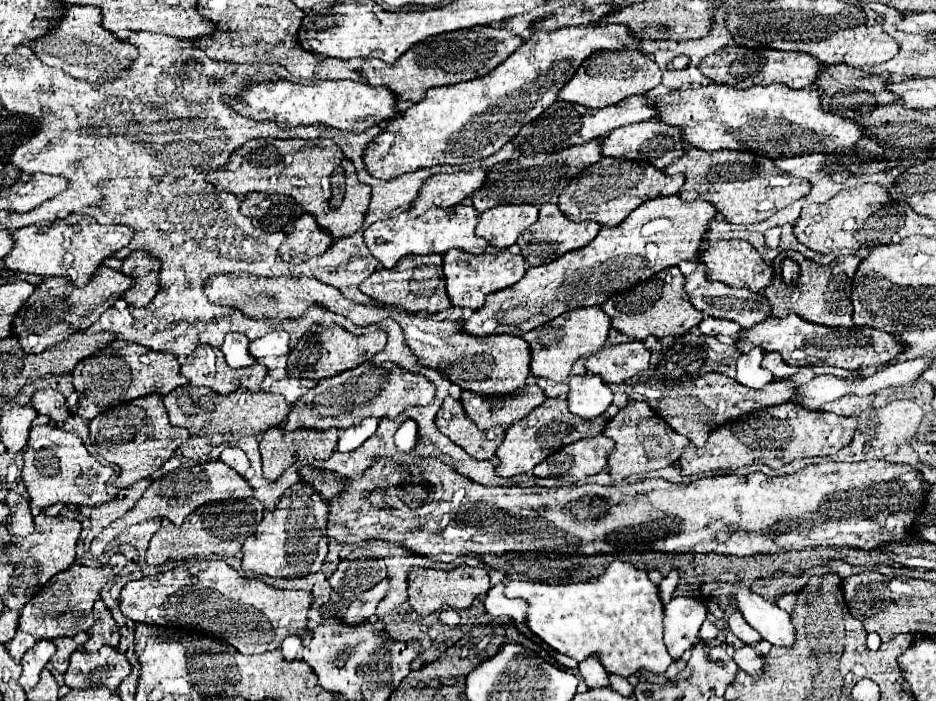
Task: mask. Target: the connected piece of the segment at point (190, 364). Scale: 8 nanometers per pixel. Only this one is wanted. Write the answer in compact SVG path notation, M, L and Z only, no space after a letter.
M200 345L190 357L186 357L182 365L182 375L190 381L190 385L210 387L220 395L228 395L240 387L258 393L266 373L268 369L260 363L254 363L252 367L232 369L226 365L220 349L206 345Z

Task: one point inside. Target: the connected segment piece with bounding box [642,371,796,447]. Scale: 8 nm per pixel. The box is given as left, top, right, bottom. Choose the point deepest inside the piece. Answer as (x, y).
(693, 408)

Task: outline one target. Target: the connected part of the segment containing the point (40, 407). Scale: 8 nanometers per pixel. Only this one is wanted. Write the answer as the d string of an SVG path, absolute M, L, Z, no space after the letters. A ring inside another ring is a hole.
M54 389L36 391L34 397L32 397L32 407L36 409L38 415L46 415L54 423L64 423L70 417L64 395L54 391Z

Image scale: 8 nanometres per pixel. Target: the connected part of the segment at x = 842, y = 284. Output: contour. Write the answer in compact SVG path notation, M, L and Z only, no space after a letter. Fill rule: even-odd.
M784 251L782 257L790 257L800 265L800 277L794 283L786 285L782 277L778 277L778 259L772 263L772 267L776 269L776 275L774 275L774 283L766 287L764 295L772 307L774 317L786 317L790 313L796 313L804 321L824 325L824 327L848 327L848 329L854 327L850 291L852 291L852 277L860 265L858 257L854 255L836 257L828 267L820 267L796 251Z

